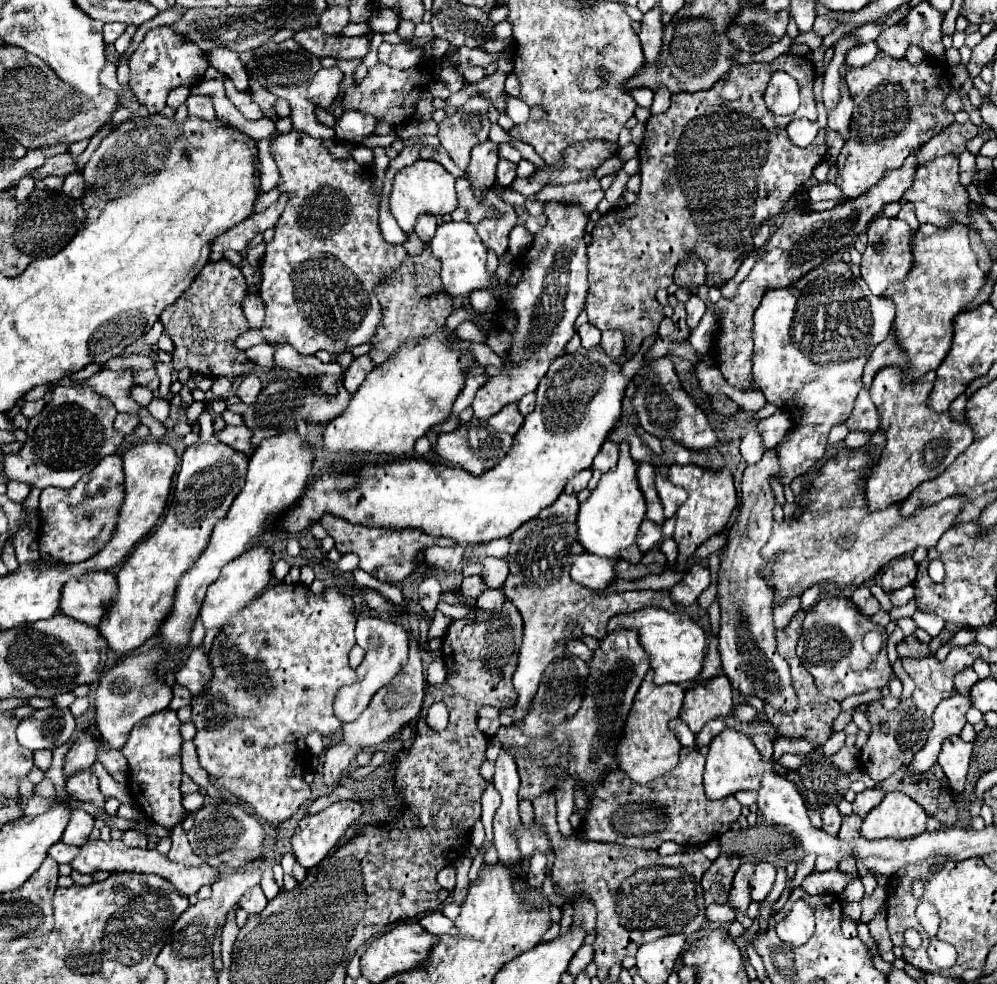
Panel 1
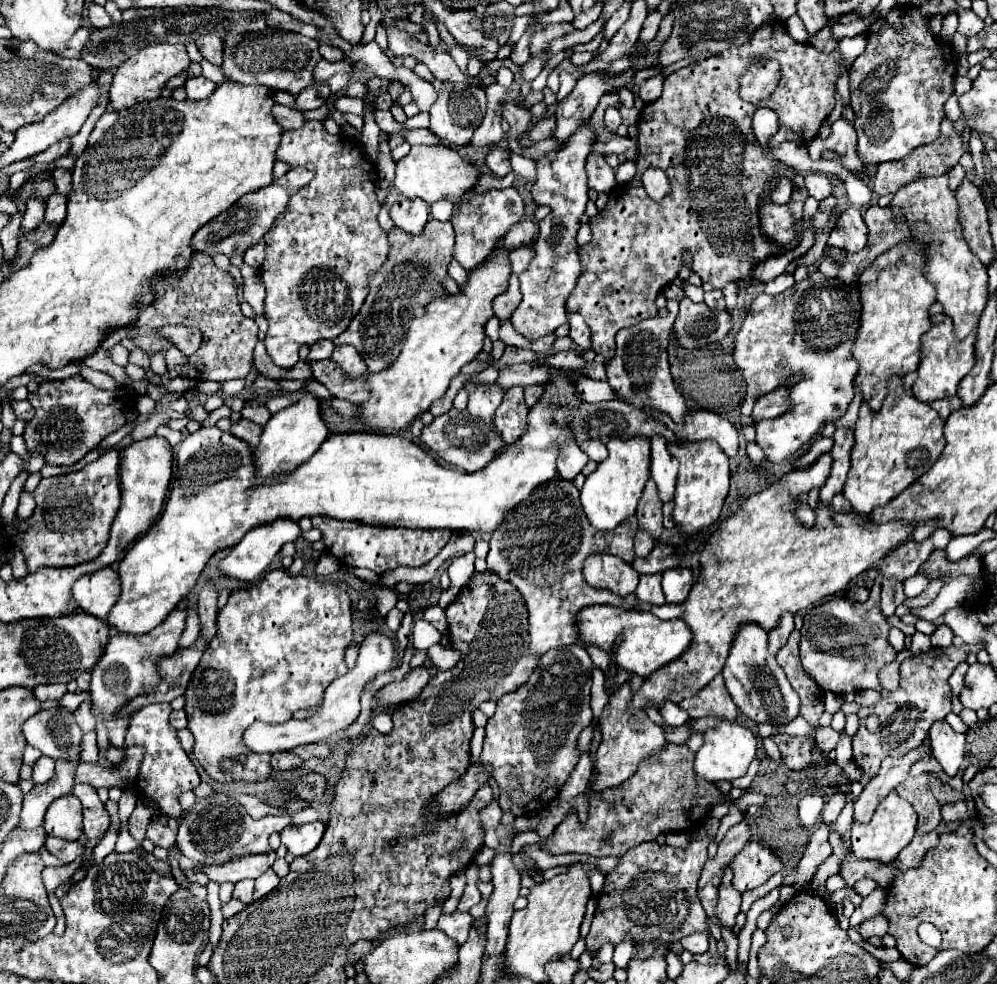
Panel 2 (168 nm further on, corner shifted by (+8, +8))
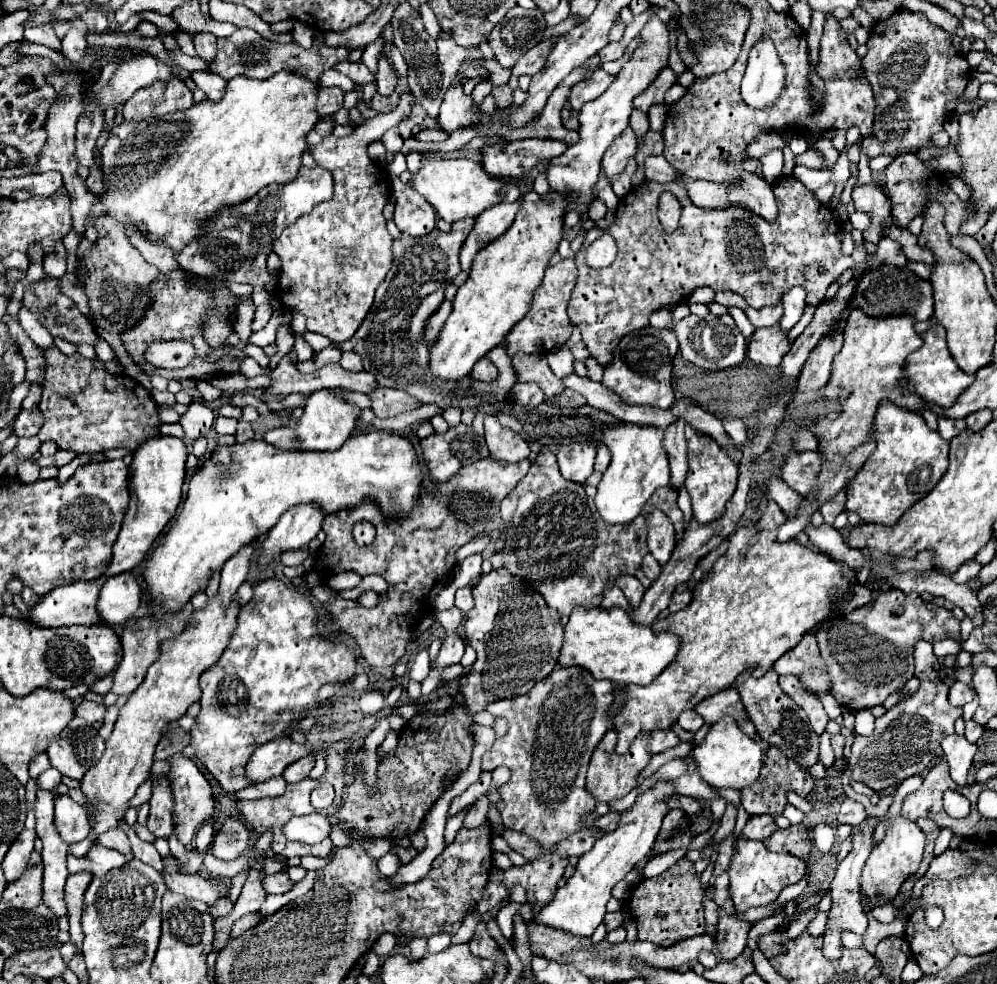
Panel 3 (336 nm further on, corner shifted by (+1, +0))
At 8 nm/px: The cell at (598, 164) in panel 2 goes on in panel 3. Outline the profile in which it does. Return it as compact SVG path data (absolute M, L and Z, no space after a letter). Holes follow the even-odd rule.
M628 127L624 129L624 133L612 143L612 147L604 153L602 159L602 169L606 171L608 179L614 179L614 175L618 175L620 171L624 171L628 159L632 159L636 155L638 149L638 139L634 135L634 131Z

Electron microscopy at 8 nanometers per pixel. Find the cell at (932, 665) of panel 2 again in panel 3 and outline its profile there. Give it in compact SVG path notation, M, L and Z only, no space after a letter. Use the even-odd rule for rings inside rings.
M922 681L918 693L894 705L886 715L876 719L876 729L872 735L856 735L852 755L846 761L850 777L880 793L882 789L922 773L932 759L944 755L940 741L954 733L954 721L958 717L962 717L962 709L948 703L948 685L940 681Z

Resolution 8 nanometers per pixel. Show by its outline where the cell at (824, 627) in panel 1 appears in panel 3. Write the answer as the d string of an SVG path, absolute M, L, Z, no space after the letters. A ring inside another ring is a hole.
M888 589L850 615L822 623L816 637L834 683L832 695L848 711L860 711L882 705L890 693L898 691L914 675L912 653L918 641L960 641L960 621L954 619L952 611L922 601L918 593L906 595L900 589Z

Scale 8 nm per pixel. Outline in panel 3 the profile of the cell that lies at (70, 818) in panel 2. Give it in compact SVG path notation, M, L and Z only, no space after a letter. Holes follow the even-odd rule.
M56 795L56 815L54 823L60 831L60 837L66 843L82 841L90 831L88 813L82 805L78 805L70 795Z

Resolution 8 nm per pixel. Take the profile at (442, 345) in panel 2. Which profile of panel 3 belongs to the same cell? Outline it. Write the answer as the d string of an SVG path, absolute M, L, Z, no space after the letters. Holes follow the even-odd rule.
M536 191L524 193L520 213L512 227L476 253L468 281L458 289L452 303L454 309L438 341L430 347L430 367L434 375L446 381L468 377L474 363L500 345L508 331L528 313L532 293L540 287L544 269L562 241L566 205L568 197L564 197L564 193L552 193L552 199L540 197Z

